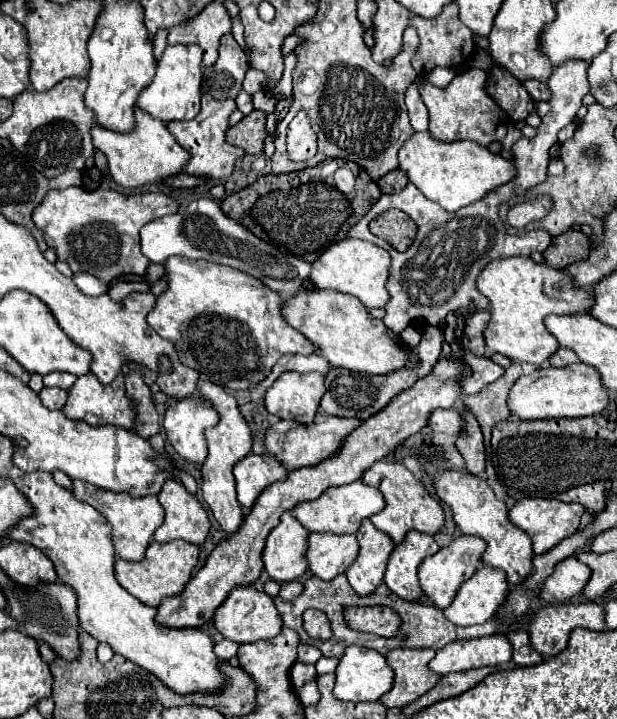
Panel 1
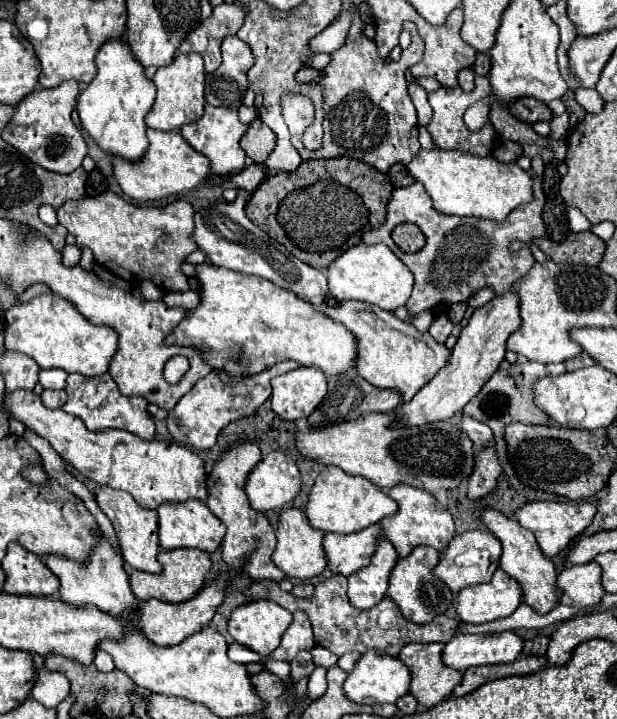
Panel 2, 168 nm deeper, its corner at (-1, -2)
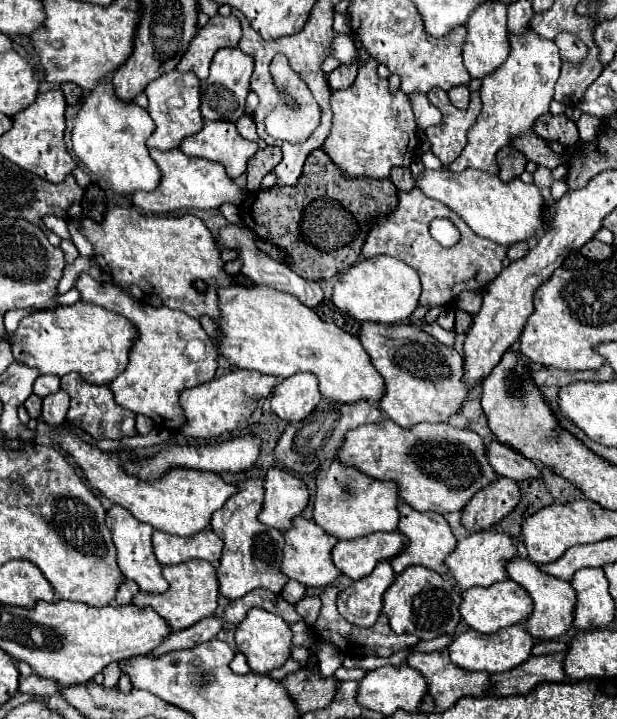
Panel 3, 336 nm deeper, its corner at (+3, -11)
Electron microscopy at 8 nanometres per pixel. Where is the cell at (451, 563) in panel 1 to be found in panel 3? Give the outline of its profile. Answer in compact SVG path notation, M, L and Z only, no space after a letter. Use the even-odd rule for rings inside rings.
M481 530L475 534L469 534L467 538L457 542L457 548L447 556L445 564L449 566L451 576L457 580L461 590L467 590L471 586L491 586L495 582L503 582L509 578L505 566L519 554L517 552L519 540L505 532L491 532L491 530Z

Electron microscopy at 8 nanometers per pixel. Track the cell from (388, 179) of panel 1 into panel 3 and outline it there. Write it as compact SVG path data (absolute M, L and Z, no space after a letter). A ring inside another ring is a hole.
M393 168L391 172L391 182L395 182L395 186L403 192L407 190L413 190L415 188L415 178L411 176L411 170L409 168Z

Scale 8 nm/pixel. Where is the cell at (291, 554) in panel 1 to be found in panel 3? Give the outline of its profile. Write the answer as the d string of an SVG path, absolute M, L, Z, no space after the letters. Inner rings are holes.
M297 516L293 528L283 532L283 536L285 536L285 548L283 548L281 568L283 568L285 576L289 576L291 580L297 580L305 586L329 586L341 576L339 568L331 560L331 550L337 544L337 538L323 532L323 528L319 528L313 520Z

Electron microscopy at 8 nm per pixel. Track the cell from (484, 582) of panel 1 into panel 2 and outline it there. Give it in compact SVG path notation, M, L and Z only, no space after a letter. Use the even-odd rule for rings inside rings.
M497 569L489 583L469 585L457 595L457 615L473 625L509 617L519 605L521 587L503 569Z

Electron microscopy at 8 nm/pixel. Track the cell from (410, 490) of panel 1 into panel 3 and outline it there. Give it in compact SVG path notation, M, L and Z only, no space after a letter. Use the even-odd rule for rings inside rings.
M401 504L399 506L399 514L401 514L399 532L403 532L409 538L409 546L391 560L393 570L397 574L401 574L405 568L409 568L413 564L419 564L419 566L425 566L425 568L429 568L429 570L445 576L449 572L449 568L445 566L445 558L457 546L457 540L455 540L451 528L449 528L447 520L441 514L437 514L437 512L417 512L409 504Z

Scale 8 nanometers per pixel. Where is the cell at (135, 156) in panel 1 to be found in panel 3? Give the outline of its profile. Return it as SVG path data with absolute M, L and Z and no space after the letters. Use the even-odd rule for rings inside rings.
M179 148L171 152L159 152L151 150L151 158L163 172L163 180L155 192L135 192L133 204L141 208L147 214L163 214L163 212L175 212L181 208L199 208L199 210L211 210L219 208L225 202L231 202L239 206L243 198L247 196L245 188L239 188L225 172L225 168L219 162L209 162L205 158L189 158Z

